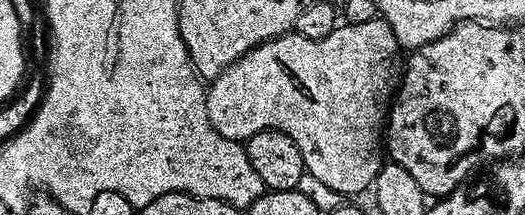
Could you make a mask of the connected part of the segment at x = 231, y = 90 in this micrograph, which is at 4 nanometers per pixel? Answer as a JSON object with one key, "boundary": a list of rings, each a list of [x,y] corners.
{"boundary":[[[380,16],[364,24],[339,25],[328,37],[322,38],[319,42],[308,40],[304,35],[297,32],[287,32],[279,37],[271,38],[269,42],[262,42],[258,46],[252,47],[237,62],[232,63],[231,66],[221,71],[215,77],[218,79],[214,83],[209,83],[206,92],[208,120],[212,124],[212,128],[216,128],[216,132],[220,132],[225,138],[233,138],[235,140],[251,138],[252,135],[261,130],[283,130],[300,148],[302,159],[306,165],[306,172],[316,176],[316,179],[326,184],[328,188],[334,189],[338,196],[358,194],[361,190],[369,191],[374,185],[378,169],[384,165],[384,150],[382,147],[384,142],[384,108],[389,107],[392,101],[392,87],[400,74],[398,53],[400,53],[400,47],[396,36],[389,24]]]}

